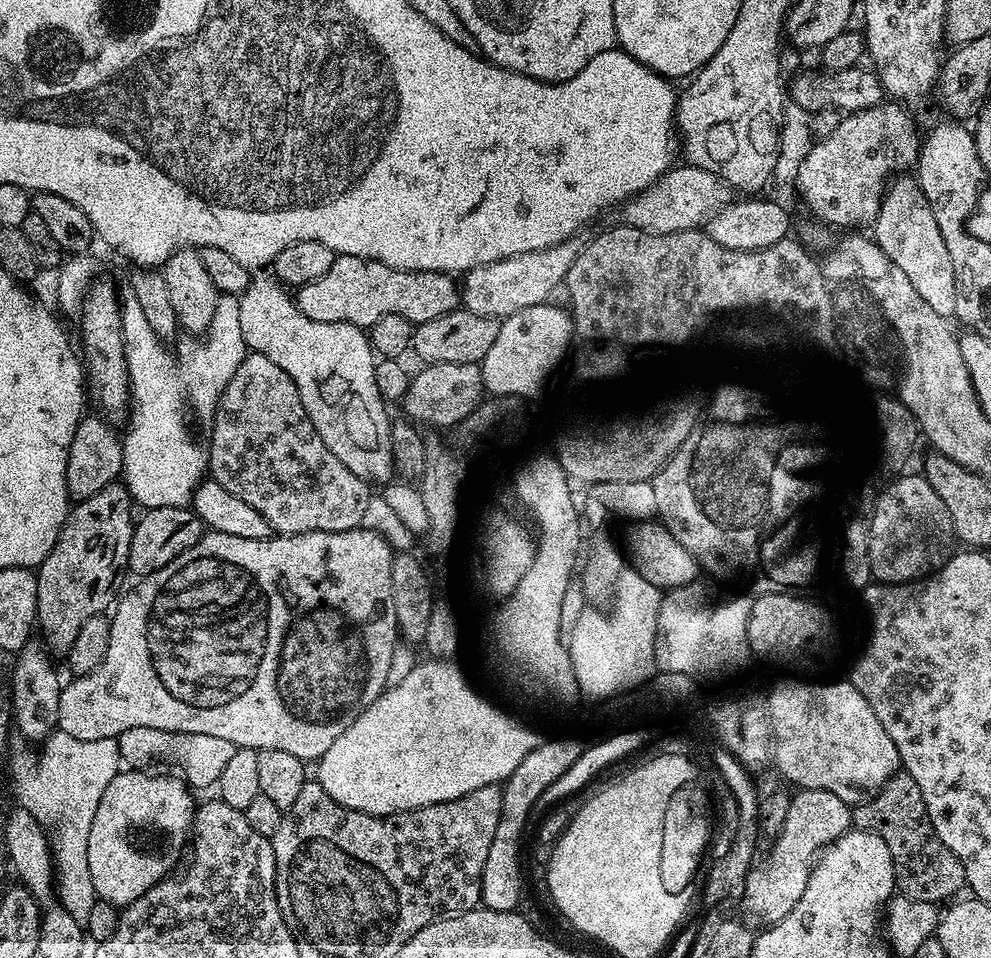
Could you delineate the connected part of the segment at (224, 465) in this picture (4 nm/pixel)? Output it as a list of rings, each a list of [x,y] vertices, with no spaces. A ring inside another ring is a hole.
[[[249,352],[245,356],[242,366],[238,366],[238,370],[234,370],[234,378],[230,378],[211,424],[212,441],[206,444],[206,468],[211,479],[226,486],[226,490],[230,490],[230,494],[242,498],[242,502],[254,506],[254,510],[258,510],[258,514],[262,514],[262,518],[266,518],[273,533],[293,536],[303,532],[351,532],[361,527],[362,514],[370,495],[370,485],[368,481],[358,478],[358,474],[346,470],[346,466],[342,466],[342,462],[338,462],[338,458],[334,458],[334,454],[330,454],[330,450],[326,450],[326,442],[322,442],[322,438],[318,438],[318,430],[314,430],[314,422],[310,422],[310,418],[306,414],[306,406],[302,406],[298,386],[294,386],[290,374],[286,374],[286,370],[282,370],[282,366],[270,362],[270,358],[266,358],[262,354]]]

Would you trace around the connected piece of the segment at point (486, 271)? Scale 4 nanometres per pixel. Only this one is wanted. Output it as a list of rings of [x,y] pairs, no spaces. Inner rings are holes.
[[[575,234],[549,248],[530,250],[494,262],[476,264],[463,273],[460,288],[461,305],[474,314],[512,318],[523,313],[525,308],[545,303],[549,299],[547,296],[559,284],[561,287],[567,281],[568,270],[574,258],[578,258],[582,247],[582,240],[579,238],[580,236]]]

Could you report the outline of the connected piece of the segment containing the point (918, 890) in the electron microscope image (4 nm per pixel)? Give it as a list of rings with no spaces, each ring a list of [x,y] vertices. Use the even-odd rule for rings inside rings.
[[[902,770],[892,776],[875,799],[867,804],[855,805],[852,808],[852,822],[857,829],[878,834],[878,838],[890,846],[899,895],[940,906],[959,897],[963,893],[960,891],[965,891],[962,862],[958,862],[958,858],[954,858],[954,850],[938,838],[930,822],[922,790],[918,790],[918,782],[914,782],[907,772]]]

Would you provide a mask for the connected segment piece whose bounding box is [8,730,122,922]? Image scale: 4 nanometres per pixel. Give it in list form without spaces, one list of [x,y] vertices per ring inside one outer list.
[[[57,730],[44,737],[40,752],[35,752],[32,749],[35,747],[19,734],[11,737],[11,744],[8,780],[16,795],[15,803],[28,810],[50,837],[59,902],[74,919],[85,922],[98,899],[88,861],[90,826],[106,786],[122,771],[120,741],[117,738],[70,738],[68,732]]]

